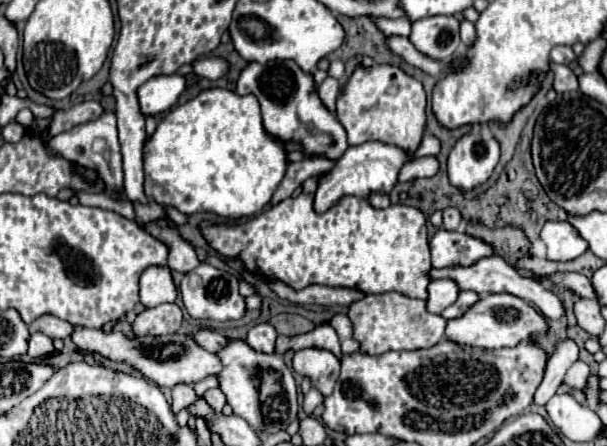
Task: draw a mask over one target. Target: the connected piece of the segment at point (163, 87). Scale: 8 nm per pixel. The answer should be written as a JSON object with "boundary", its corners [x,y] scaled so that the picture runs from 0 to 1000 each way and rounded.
{"boundary":[[[292,166],[255,170],[226,197],[232,251],[239,260],[272,251],[295,224],[295,215],[301,206],[305,206],[305,175],[301,170],[292,170]]]}

